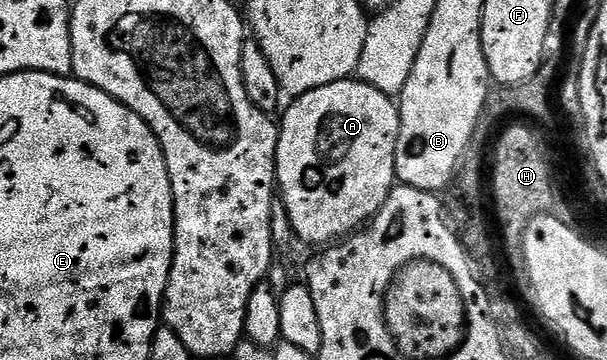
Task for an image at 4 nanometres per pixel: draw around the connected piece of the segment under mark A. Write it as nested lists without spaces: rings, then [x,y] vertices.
[[[348,79],[317,87],[290,102],[283,125],[278,126],[279,142],[275,152],[275,175],[281,200],[289,211],[294,236],[312,241],[315,247],[356,232],[368,224],[397,184],[395,152],[399,138],[399,107],[388,94],[358,79]]]

